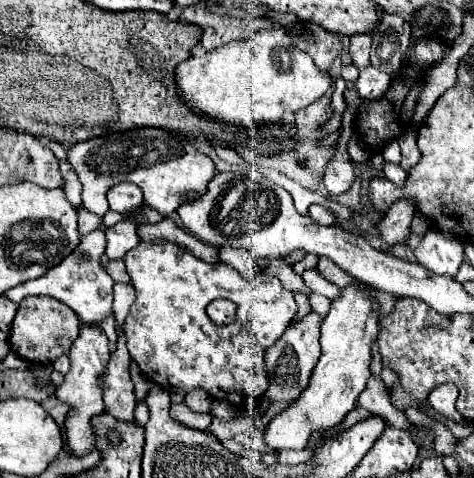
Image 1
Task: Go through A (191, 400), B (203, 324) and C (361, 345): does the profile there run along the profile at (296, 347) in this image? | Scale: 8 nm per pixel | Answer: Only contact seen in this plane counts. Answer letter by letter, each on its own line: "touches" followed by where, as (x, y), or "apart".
A: apart
B: touches (264, 361)
C: touches (314, 365)

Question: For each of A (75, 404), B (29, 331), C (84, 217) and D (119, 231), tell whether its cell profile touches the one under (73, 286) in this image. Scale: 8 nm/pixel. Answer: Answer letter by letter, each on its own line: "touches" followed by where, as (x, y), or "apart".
A: touches (90, 325)
B: touches (55, 299)
C: touches (89, 232)
D: touches (105, 241)

